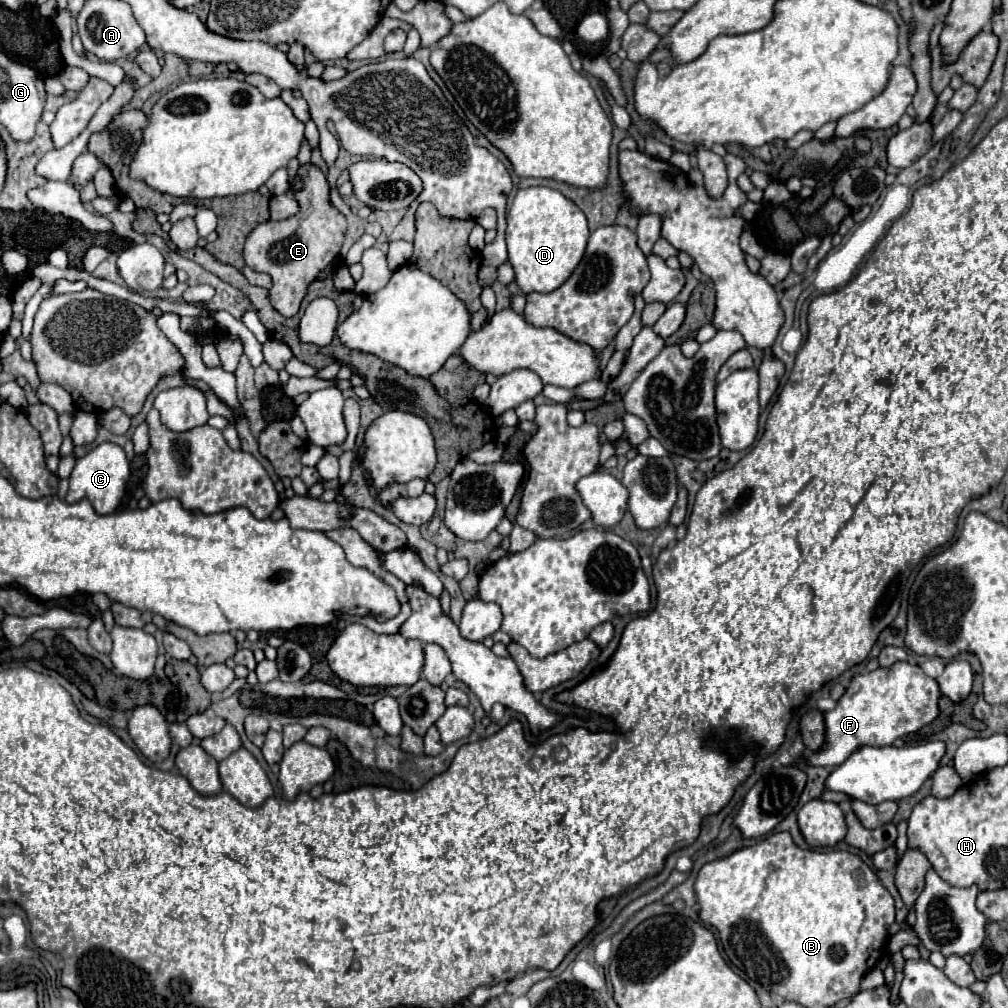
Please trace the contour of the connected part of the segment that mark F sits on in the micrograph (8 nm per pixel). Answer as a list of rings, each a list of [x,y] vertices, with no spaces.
[[[908,662],[856,674],[846,688],[846,694],[838,700],[838,706],[824,712],[826,746],[822,752],[814,752],[806,758],[814,766],[838,766],[862,746],[890,746],[896,738],[912,734],[930,724],[938,716],[938,700],[938,682]]]

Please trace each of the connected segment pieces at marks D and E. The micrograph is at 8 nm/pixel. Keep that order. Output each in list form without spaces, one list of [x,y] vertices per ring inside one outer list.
[[[532,186],[518,190],[512,208],[506,216],[506,244],[508,262],[514,268],[516,284],[524,294],[552,292],[562,286],[586,250],[588,222],[584,212],[558,190],[546,186]]]
[[[310,164],[300,168],[298,176],[304,178],[304,188],[294,194],[300,204],[300,212],[280,222],[258,224],[244,244],[246,264],[256,272],[272,276],[274,284],[270,302],[286,318],[298,314],[308,286],[328,264],[336,260],[346,234],[346,218],[330,204],[330,186],[324,174]]]

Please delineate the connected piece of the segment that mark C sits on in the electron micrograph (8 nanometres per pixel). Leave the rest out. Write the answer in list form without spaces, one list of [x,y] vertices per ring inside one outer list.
[[[102,442],[96,448],[92,448],[84,458],[78,458],[72,474],[70,474],[70,490],[66,496],[68,504],[74,504],[78,500],[90,500],[94,512],[98,514],[110,514],[118,508],[124,490],[126,490],[126,482],[130,478],[131,469],[130,462],[124,454],[124,450],[118,444],[110,444],[110,442]]]

